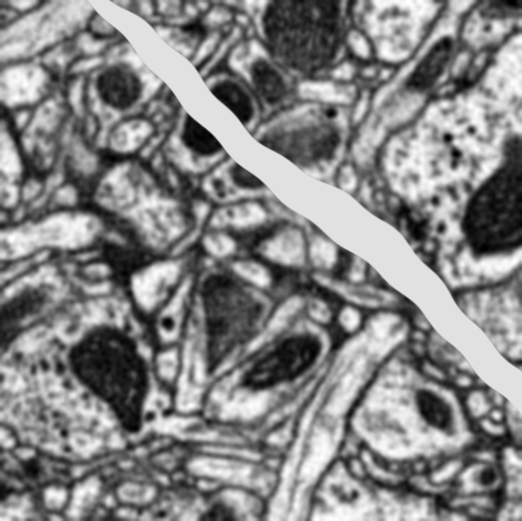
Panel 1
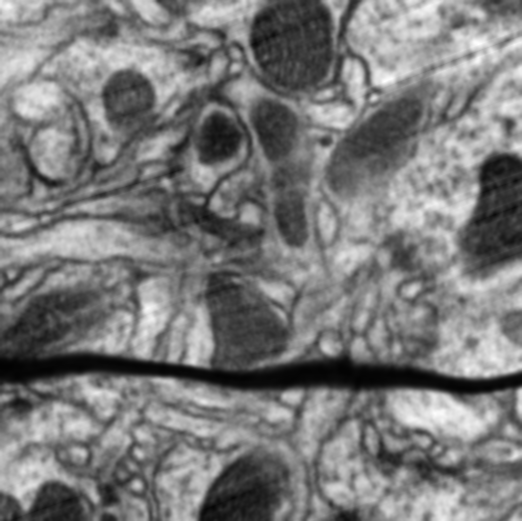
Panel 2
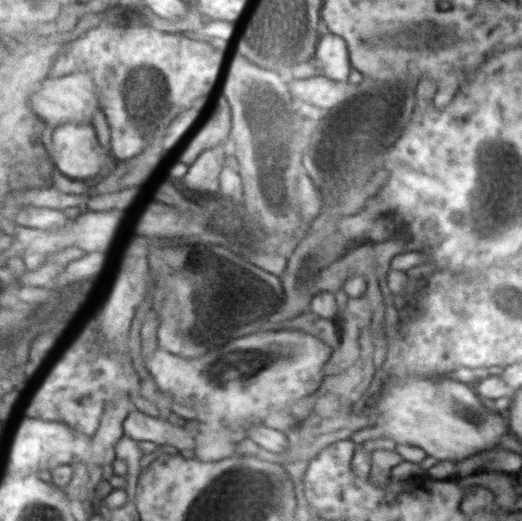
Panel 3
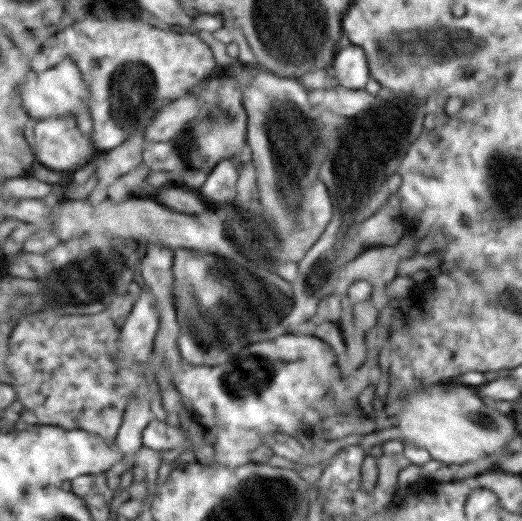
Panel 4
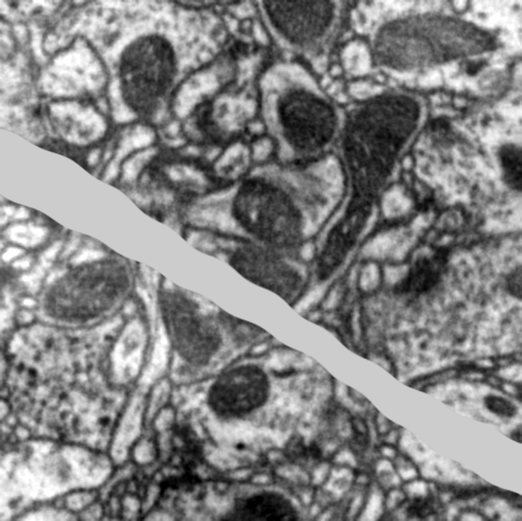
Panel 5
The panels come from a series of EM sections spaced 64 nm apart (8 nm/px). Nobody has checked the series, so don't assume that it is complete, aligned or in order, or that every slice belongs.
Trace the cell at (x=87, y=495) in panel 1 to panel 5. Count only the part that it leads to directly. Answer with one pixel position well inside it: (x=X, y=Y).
(x=130, y=429)

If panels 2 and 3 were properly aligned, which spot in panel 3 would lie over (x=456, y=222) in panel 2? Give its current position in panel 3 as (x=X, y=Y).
(x=449, y=203)

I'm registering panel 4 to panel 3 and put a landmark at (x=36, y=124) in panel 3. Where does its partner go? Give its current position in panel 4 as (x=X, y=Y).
(x=18, y=115)

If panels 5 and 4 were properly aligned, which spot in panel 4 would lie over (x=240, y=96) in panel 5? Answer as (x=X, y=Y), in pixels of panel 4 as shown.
(x=227, y=120)

